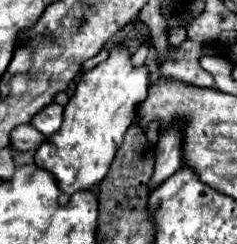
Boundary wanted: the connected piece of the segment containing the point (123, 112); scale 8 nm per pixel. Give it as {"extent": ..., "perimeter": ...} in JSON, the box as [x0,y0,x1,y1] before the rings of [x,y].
{"extent":[34,44,148,204],"perimeter":[[[122,44],[112,46],[110,56],[104,62],[80,76],[74,96],[64,106],[60,130],[48,136],[34,154],[36,166],[54,174],[62,190],[60,204],[66,204],[76,190],[94,188],[106,176],[114,154],[122,144],[124,132],[136,120],[138,104],[148,96],[148,76],[148,66],[134,66],[132,52]]]}

